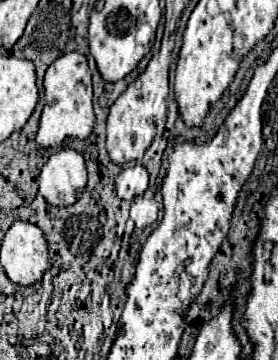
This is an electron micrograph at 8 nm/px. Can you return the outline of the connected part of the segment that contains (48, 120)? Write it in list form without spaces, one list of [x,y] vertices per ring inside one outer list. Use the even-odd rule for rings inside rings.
[[[69,52],[59,56],[45,72],[45,106],[39,122],[37,144],[41,148],[57,146],[65,138],[87,138],[93,130],[93,88],[91,88],[91,70],[87,58],[81,52]]]

